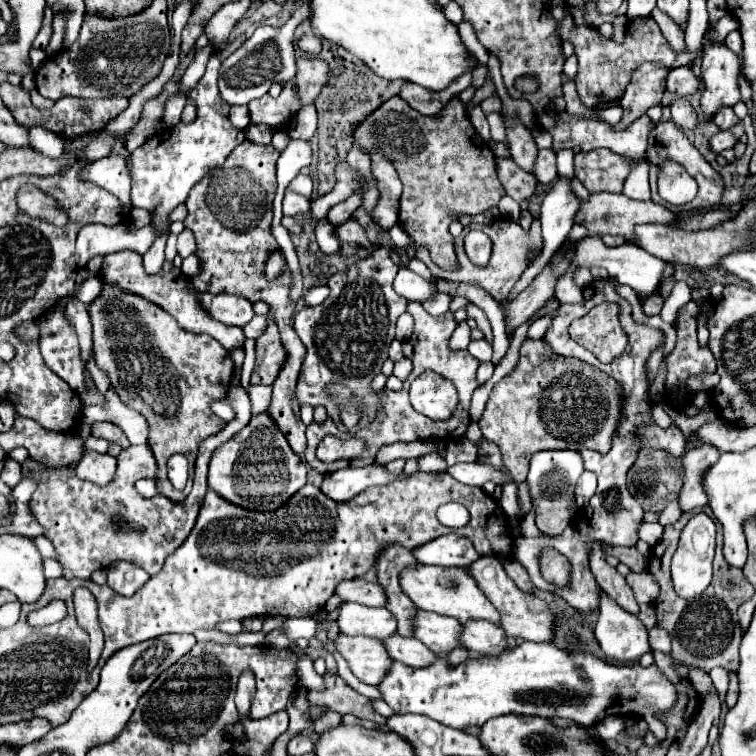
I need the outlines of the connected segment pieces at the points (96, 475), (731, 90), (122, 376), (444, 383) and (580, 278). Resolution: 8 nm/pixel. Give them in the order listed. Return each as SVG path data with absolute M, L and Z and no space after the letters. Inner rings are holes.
M86 452L82 456L82 460L78 462L76 468L76 476L96 482L100 486L108 484L108 480L114 478L116 472L116 458L108 456L108 454L98 454L98 452Z
M724 44L706 46L702 62L704 90L700 98L702 114L706 120L712 120L718 108L734 106L736 102L740 102L738 72L740 72L738 54L730 52Z
M104 284L104 294L88 306L88 312L92 318L92 326L94 326L96 364L108 374L110 386L116 390L120 400L128 408L140 412L148 422L148 428L150 428L148 446L152 448L152 454L154 454L156 466L158 466L156 490L158 490L158 494L166 496L168 500L182 502L192 490L194 460L196 460L198 444L204 438L220 432L226 426L226 422L210 410L210 404L214 400L222 400L222 396L226 396L226 392L230 388L230 380L234 376L234 362L232 362L230 354L212 336L206 336L206 334L194 336L192 332L178 328L178 322L168 312L164 312L156 304L148 304L140 296L120 292L116 286ZM126 352L136 352L136 356L126 358ZM172 454L184 454L190 465L188 480L181 492L176 492L172 488L170 480L166 480L166 462Z
M422 372L410 386L410 404L416 412L432 418L446 420L456 408L458 394L450 380L438 376L436 372Z
M577 268L576 272L574 272L574 281L581 289L590 286L592 280L594 280L593 276L587 268Z

